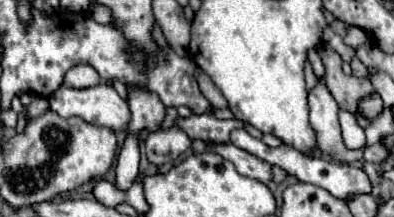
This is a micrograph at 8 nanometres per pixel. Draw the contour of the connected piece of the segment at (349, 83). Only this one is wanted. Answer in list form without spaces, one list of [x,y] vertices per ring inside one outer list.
[[[319,45],[317,53],[325,65],[325,83],[331,91],[331,95],[335,97],[339,109],[349,111],[355,115],[357,123],[367,129],[371,119],[363,119],[363,115],[359,115],[359,103],[363,101],[363,95],[375,95],[375,87],[371,85],[369,79],[357,79],[357,77],[349,77],[341,71],[341,63],[343,59],[329,47],[329,45]]]

